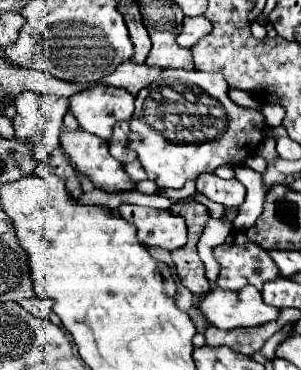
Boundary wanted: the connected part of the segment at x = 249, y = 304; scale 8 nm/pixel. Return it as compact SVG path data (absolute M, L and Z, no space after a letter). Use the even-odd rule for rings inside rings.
M254 286L230 292L224 288L212 288L198 304L204 320L220 330L252 328L276 320L280 310L266 304L262 294Z

